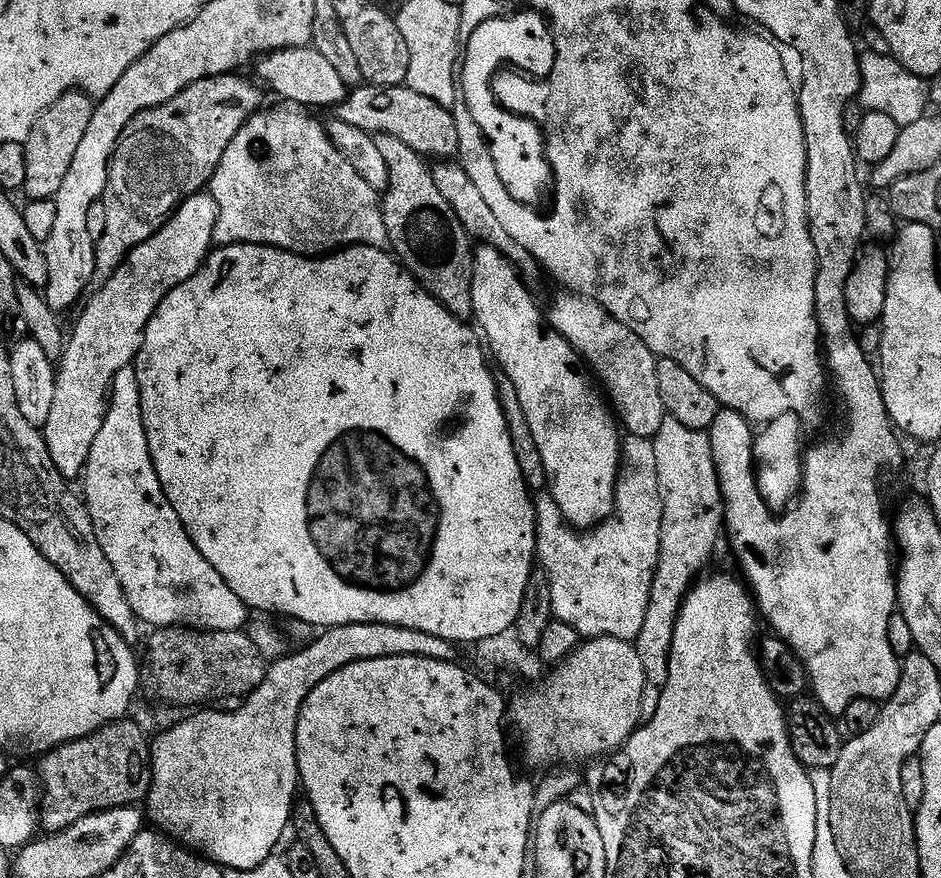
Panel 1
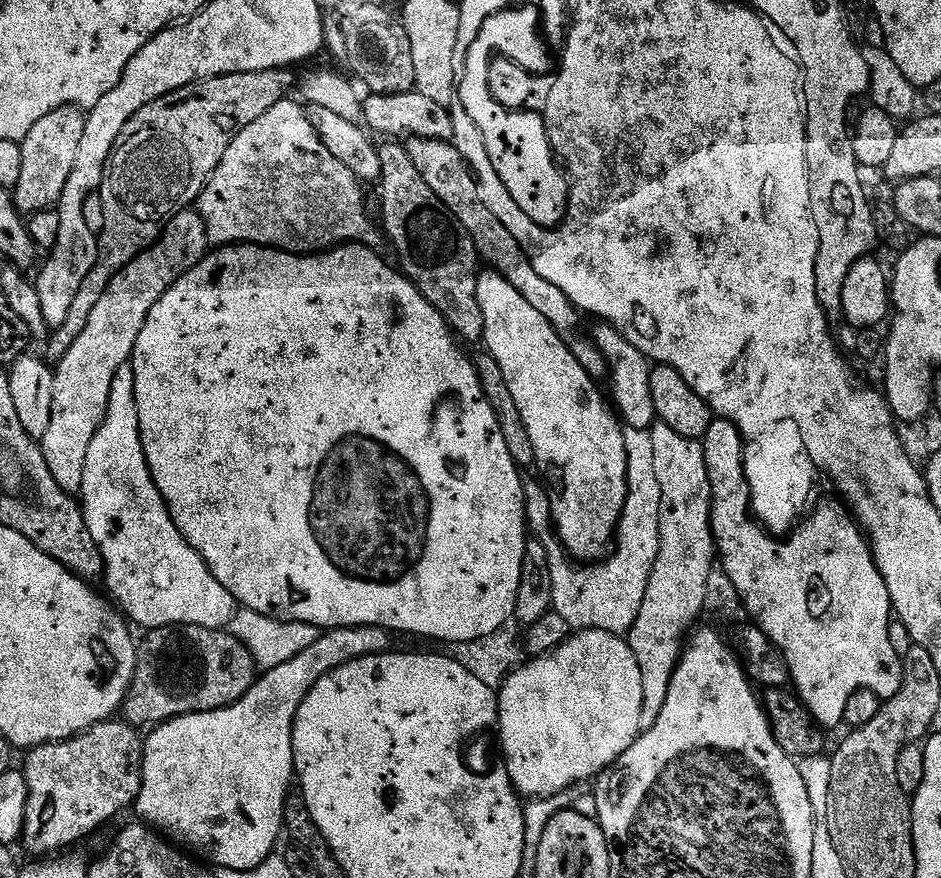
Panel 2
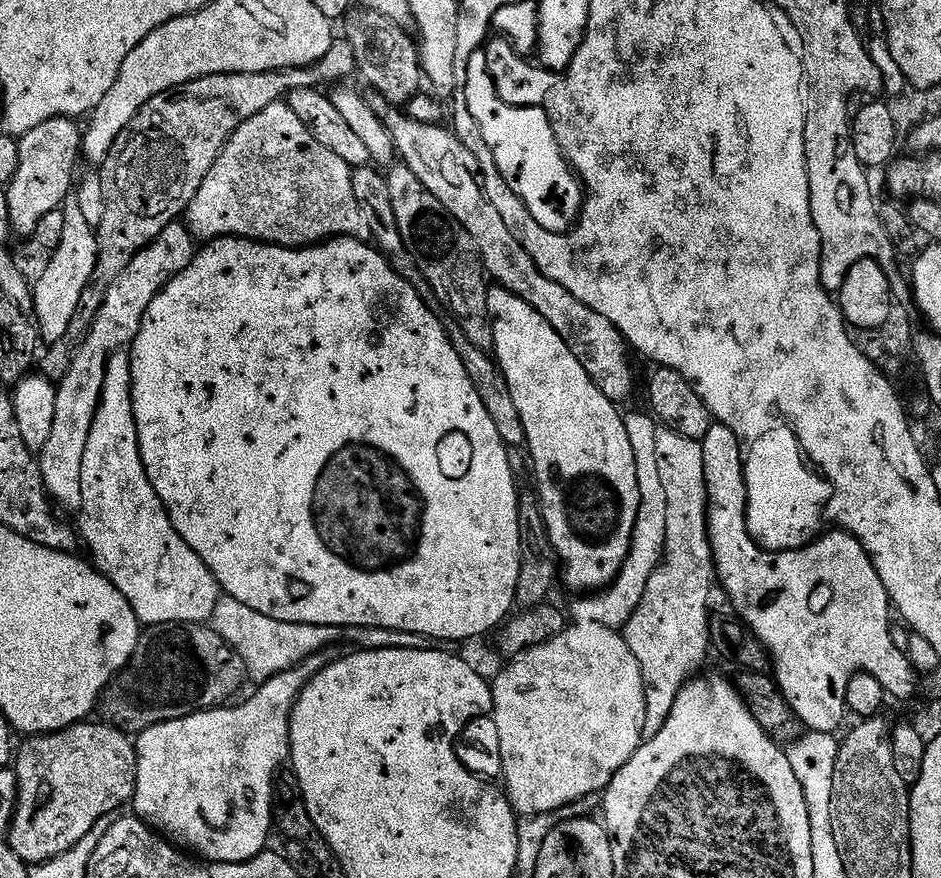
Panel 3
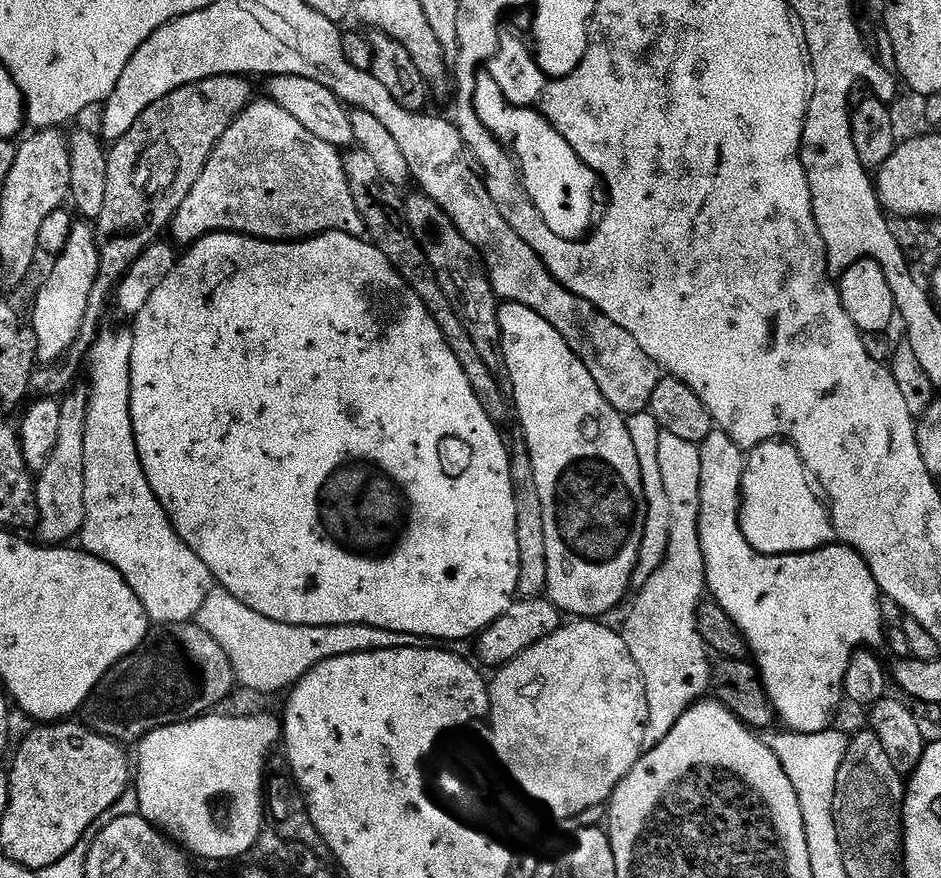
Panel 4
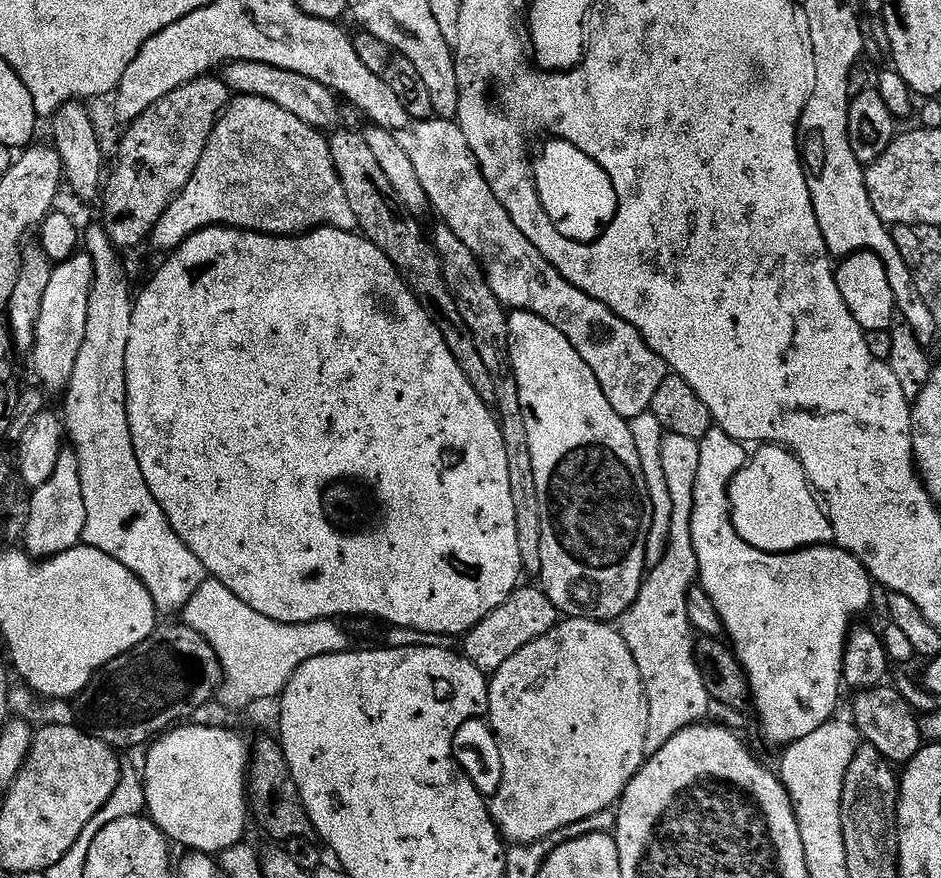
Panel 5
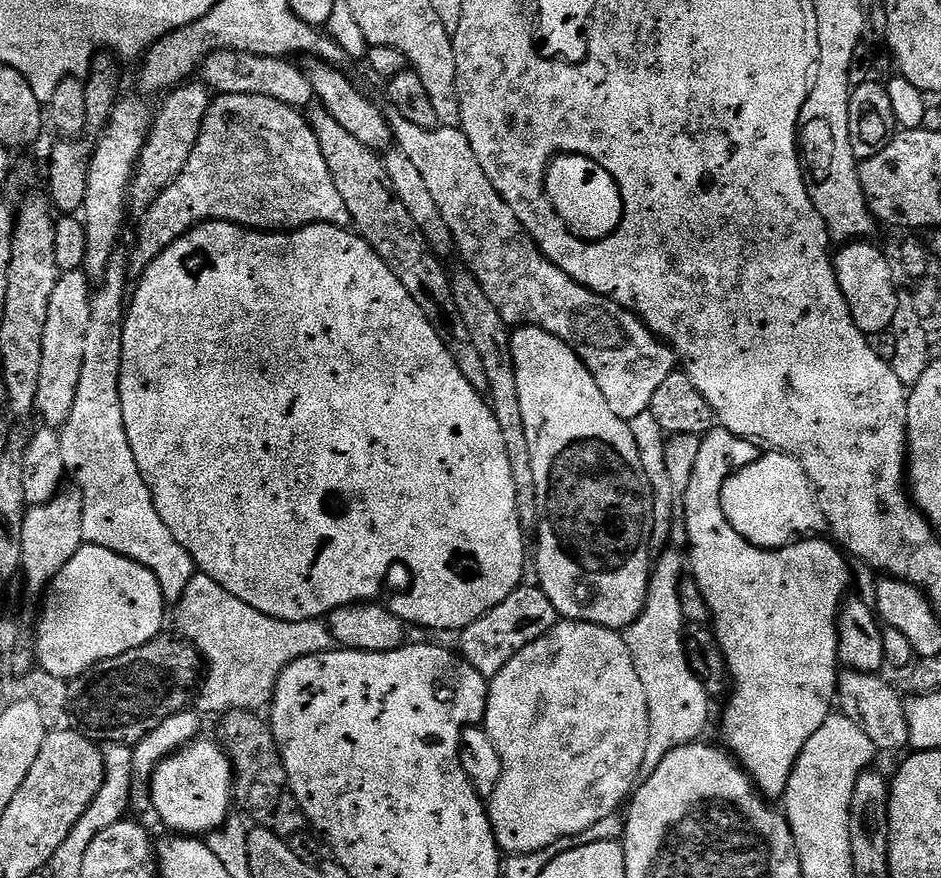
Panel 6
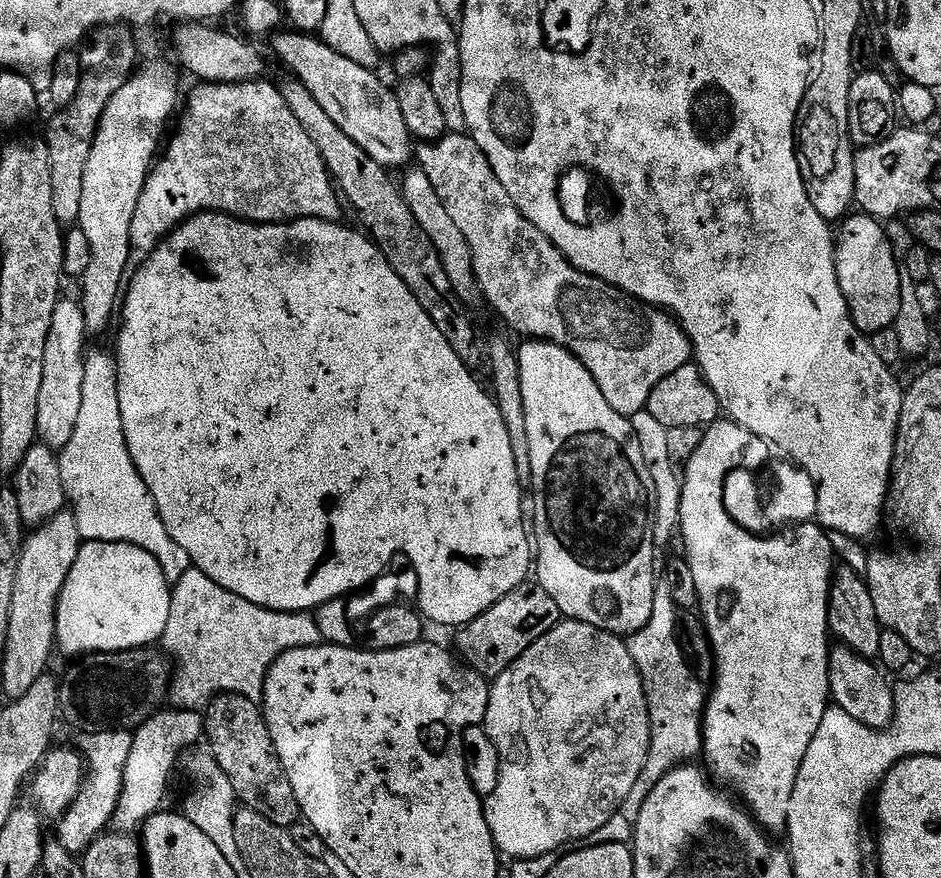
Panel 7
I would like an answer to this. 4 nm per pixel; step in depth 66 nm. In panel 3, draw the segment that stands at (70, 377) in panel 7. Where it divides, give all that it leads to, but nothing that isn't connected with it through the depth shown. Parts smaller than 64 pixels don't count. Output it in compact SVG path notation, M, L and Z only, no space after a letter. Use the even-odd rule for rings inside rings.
M69 198L62 205L66 227L62 233L62 242L47 257L48 265L44 273L34 280L34 299L36 311L34 323L40 333L41 341L54 346L66 329L70 326L70 318L74 318L74 310L78 310L78 302L82 299L82 290L86 290L86 282L90 282L90 274L94 274L94 266L98 262L98 242L96 229L86 222L82 210L78 210L75 198Z

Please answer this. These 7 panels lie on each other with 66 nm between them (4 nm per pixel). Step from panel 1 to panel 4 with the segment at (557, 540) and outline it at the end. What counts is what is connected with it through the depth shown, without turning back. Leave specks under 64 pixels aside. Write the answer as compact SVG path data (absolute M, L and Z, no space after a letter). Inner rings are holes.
M645 410L627 417L630 439L634 442L634 451L638 453L638 466L642 470L642 486L644 487L644 498L647 502L644 518L644 533L642 544L636 562L636 568L632 574L632 584L639 586L662 566L666 558L666 546L670 538L670 501L666 499L666 490L662 483L662 473L658 466L658 438L661 434L659 422L652 417L651 411Z

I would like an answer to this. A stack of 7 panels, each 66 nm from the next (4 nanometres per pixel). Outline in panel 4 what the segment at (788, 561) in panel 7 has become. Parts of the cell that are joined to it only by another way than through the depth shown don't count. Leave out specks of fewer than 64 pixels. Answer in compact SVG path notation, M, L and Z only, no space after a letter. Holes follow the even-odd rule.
M714 430L707 436L706 439L702 443L700 443L700 453L702 454L702 490L700 491L700 517L698 518L698 534L700 535L700 541L702 542L702 554L704 555L704 561L706 562L706 578L708 579L706 588L710 593L711 599L714 599L718 602L718 606L722 606L722 610L726 610L726 614L730 614L730 618L736 623L736 628L740 631L740 635L744 636L748 640L748 650L751 656L751 659L754 661L757 668L760 670L760 677L762 678L762 682L764 683L764 689L766 690L768 697L770 698L770 702L772 703L772 709L775 710L776 715L778 717L779 723L783 725L785 729L789 732L801 732L802 734L814 734L815 732L827 732L829 729L833 727L832 719L836 716L836 711L840 708L840 700L843 701L845 699L844 694L844 679L846 678L846 666L850 666L850 658L852 657L852 653L854 650L864 650L869 646L876 646L872 644L881 644L883 645L886 640L886 632L885 632L885 623L883 620L883 614L881 612L882 609L882 593L880 591L880 587L874 582L874 574L870 574L870 566L866 566L866 562L858 555L858 553L852 548L848 547L846 544L841 544L839 542L835 542L833 544L828 544L823 548L814 549L813 552L797 552L793 555L780 555L780 556L766 556L760 553L758 550L754 548L754 546L750 546L750 542L746 540L743 536L743 532L740 529L740 504L741 504L741 484L743 482L743 474L745 468L745 453L741 450L741 448L736 445L733 440L728 437L724 432L719 430Z

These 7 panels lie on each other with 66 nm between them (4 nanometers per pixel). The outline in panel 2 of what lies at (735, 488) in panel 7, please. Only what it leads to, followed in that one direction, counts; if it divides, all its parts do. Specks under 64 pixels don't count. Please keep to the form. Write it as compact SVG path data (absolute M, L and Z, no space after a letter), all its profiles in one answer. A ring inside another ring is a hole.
M783 419L782 422L767 427L762 434L751 437L744 449L744 473L751 491L753 515L771 535L788 535L807 513L806 508L814 492L816 476L818 477L818 469L805 450L798 424L792 419Z

